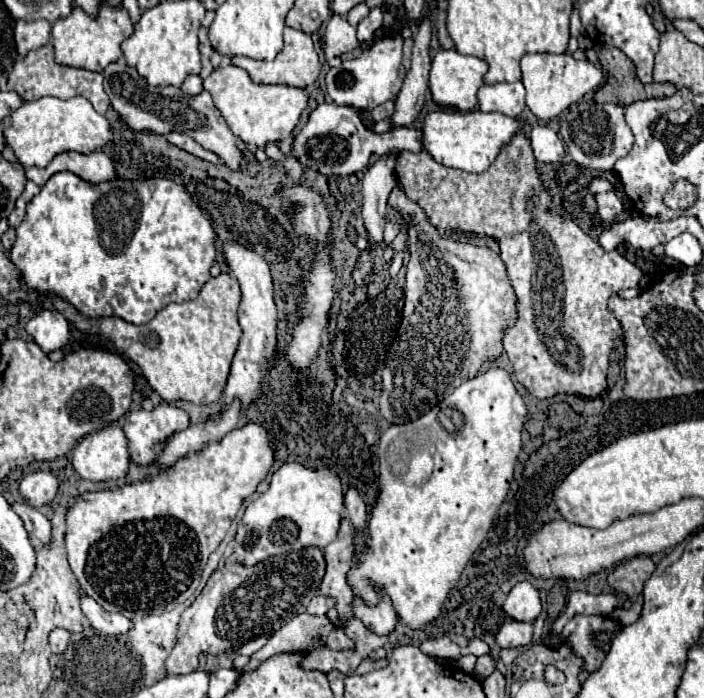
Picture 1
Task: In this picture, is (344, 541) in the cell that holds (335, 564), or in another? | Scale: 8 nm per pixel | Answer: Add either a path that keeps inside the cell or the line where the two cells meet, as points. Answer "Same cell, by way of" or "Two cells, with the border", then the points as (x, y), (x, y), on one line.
Same cell, by way of (335, 557)

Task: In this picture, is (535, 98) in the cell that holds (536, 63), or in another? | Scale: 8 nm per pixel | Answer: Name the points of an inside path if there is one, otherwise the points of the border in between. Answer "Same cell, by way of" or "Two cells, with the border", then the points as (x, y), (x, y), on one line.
Same cell, by way of (538, 81)

